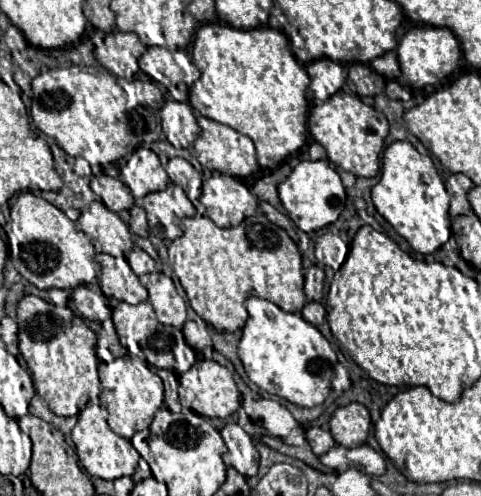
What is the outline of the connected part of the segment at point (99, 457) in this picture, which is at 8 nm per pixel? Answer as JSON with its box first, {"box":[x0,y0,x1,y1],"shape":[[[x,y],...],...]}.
{"box":[71,404,141,480],"shape":[[[97,404],[85,406],[85,410],[79,414],[79,422],[75,424],[71,438],[75,442],[75,450],[77,450],[81,466],[91,476],[101,478],[101,480],[117,480],[123,476],[133,476],[137,462],[141,458],[129,440],[111,432],[111,428],[107,426],[107,410],[103,406],[97,406]]]}

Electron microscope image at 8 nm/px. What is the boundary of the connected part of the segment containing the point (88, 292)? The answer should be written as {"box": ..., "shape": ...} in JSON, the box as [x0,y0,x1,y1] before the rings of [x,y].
{"box":[73,286,111,322],"shape":[[[79,286],[73,290],[75,308],[91,322],[103,322],[111,316],[107,306],[107,298],[99,290],[99,286]]]}

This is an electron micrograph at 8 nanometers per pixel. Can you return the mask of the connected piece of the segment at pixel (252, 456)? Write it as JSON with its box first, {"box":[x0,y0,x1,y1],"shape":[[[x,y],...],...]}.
{"box":[221,424,259,476],"shape":[[[227,424],[221,430],[227,452],[223,454],[225,466],[233,466],[243,476],[255,476],[259,470],[259,452],[251,442],[251,436],[237,424]]]}

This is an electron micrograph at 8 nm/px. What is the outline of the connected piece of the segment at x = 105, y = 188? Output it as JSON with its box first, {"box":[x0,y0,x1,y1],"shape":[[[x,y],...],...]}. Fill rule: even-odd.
{"box":[91,176,135,212],"shape":[[[93,176],[91,178],[91,190],[103,200],[103,204],[113,210],[113,212],[121,212],[121,210],[131,210],[135,198],[131,196],[129,188],[111,176]]]}

